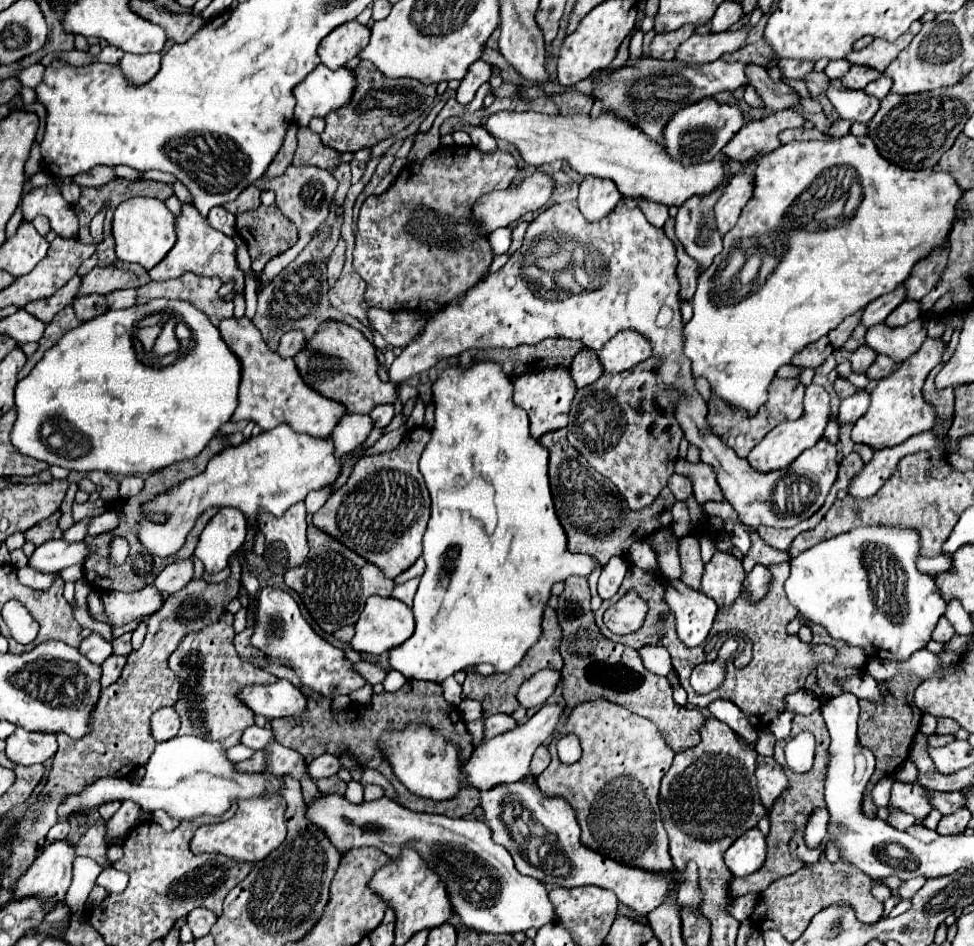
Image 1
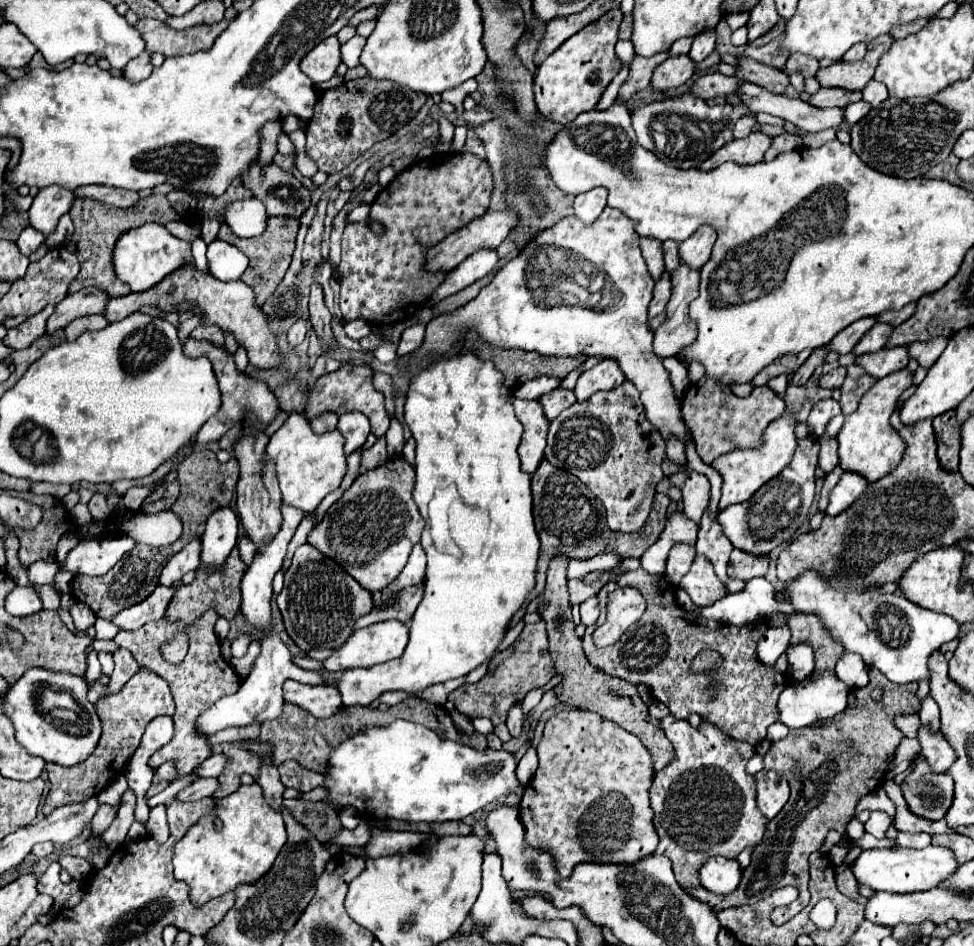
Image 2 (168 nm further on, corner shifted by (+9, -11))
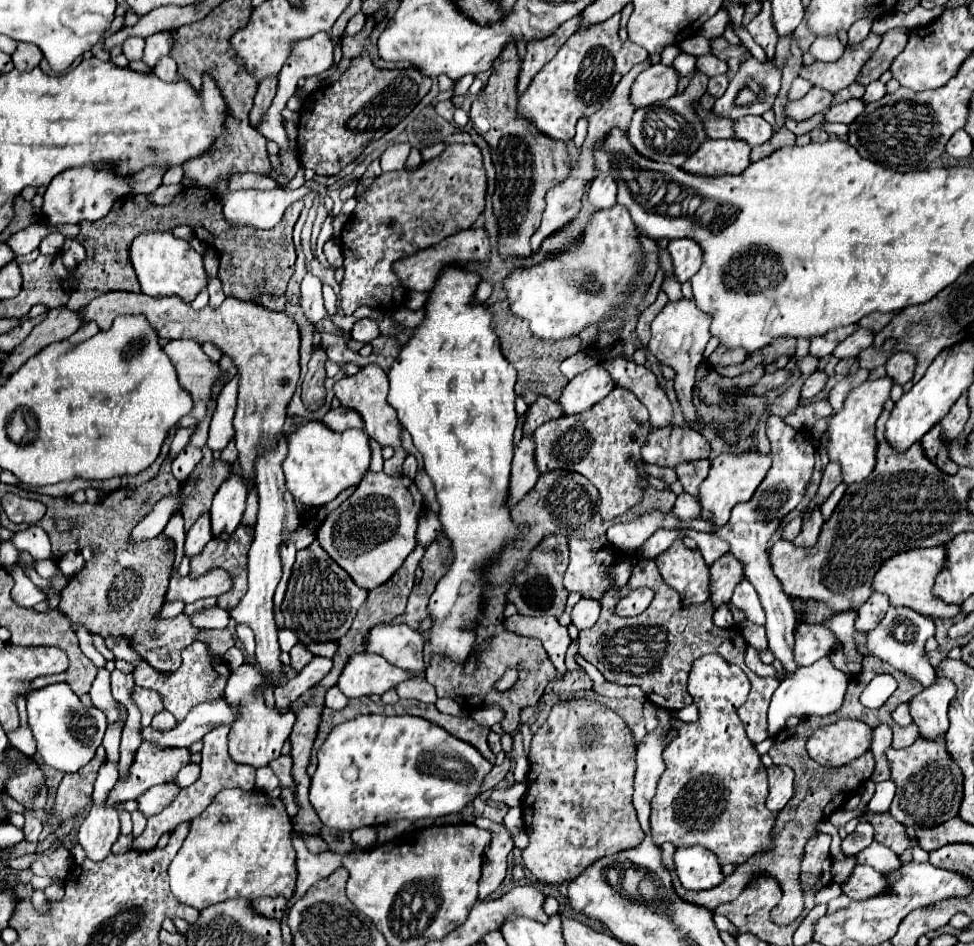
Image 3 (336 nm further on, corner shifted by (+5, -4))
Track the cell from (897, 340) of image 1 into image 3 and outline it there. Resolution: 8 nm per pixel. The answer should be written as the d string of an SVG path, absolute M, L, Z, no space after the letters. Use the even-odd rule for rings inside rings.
M898 351L898 353L888 357L886 371L898 385L904 385L904 383L908 383L912 379L914 365L916 365L916 361L908 351Z

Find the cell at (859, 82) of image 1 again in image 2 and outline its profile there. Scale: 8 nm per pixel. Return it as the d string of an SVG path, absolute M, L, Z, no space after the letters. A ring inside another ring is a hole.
M820 88L810 96L810 104L816 108L846 108L852 102L858 102L862 92L844 92L842 88Z

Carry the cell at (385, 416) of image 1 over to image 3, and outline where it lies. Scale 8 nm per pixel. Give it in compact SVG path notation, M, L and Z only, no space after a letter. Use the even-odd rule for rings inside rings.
M346 407L330 409L330 411L322 417L322 423L324 423L326 427L330 427L332 431L362 429L362 417L358 417L358 413L354 413L354 409L346 409Z

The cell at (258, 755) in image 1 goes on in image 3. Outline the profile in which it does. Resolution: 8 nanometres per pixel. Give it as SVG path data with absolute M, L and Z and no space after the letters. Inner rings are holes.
M162 783L158 787L150 787L142 797L138 797L138 809L150 817L160 813L166 805L170 805L170 801L174 801L174 797L180 793L180 785L174 783Z

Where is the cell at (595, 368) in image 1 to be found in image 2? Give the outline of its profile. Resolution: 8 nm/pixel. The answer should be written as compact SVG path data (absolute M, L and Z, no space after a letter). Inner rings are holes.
M552 390L550 394L544 394L540 396L540 404L542 404L542 410L544 410L544 416L546 420L554 420L562 410L570 408L574 404L574 392L572 390Z

